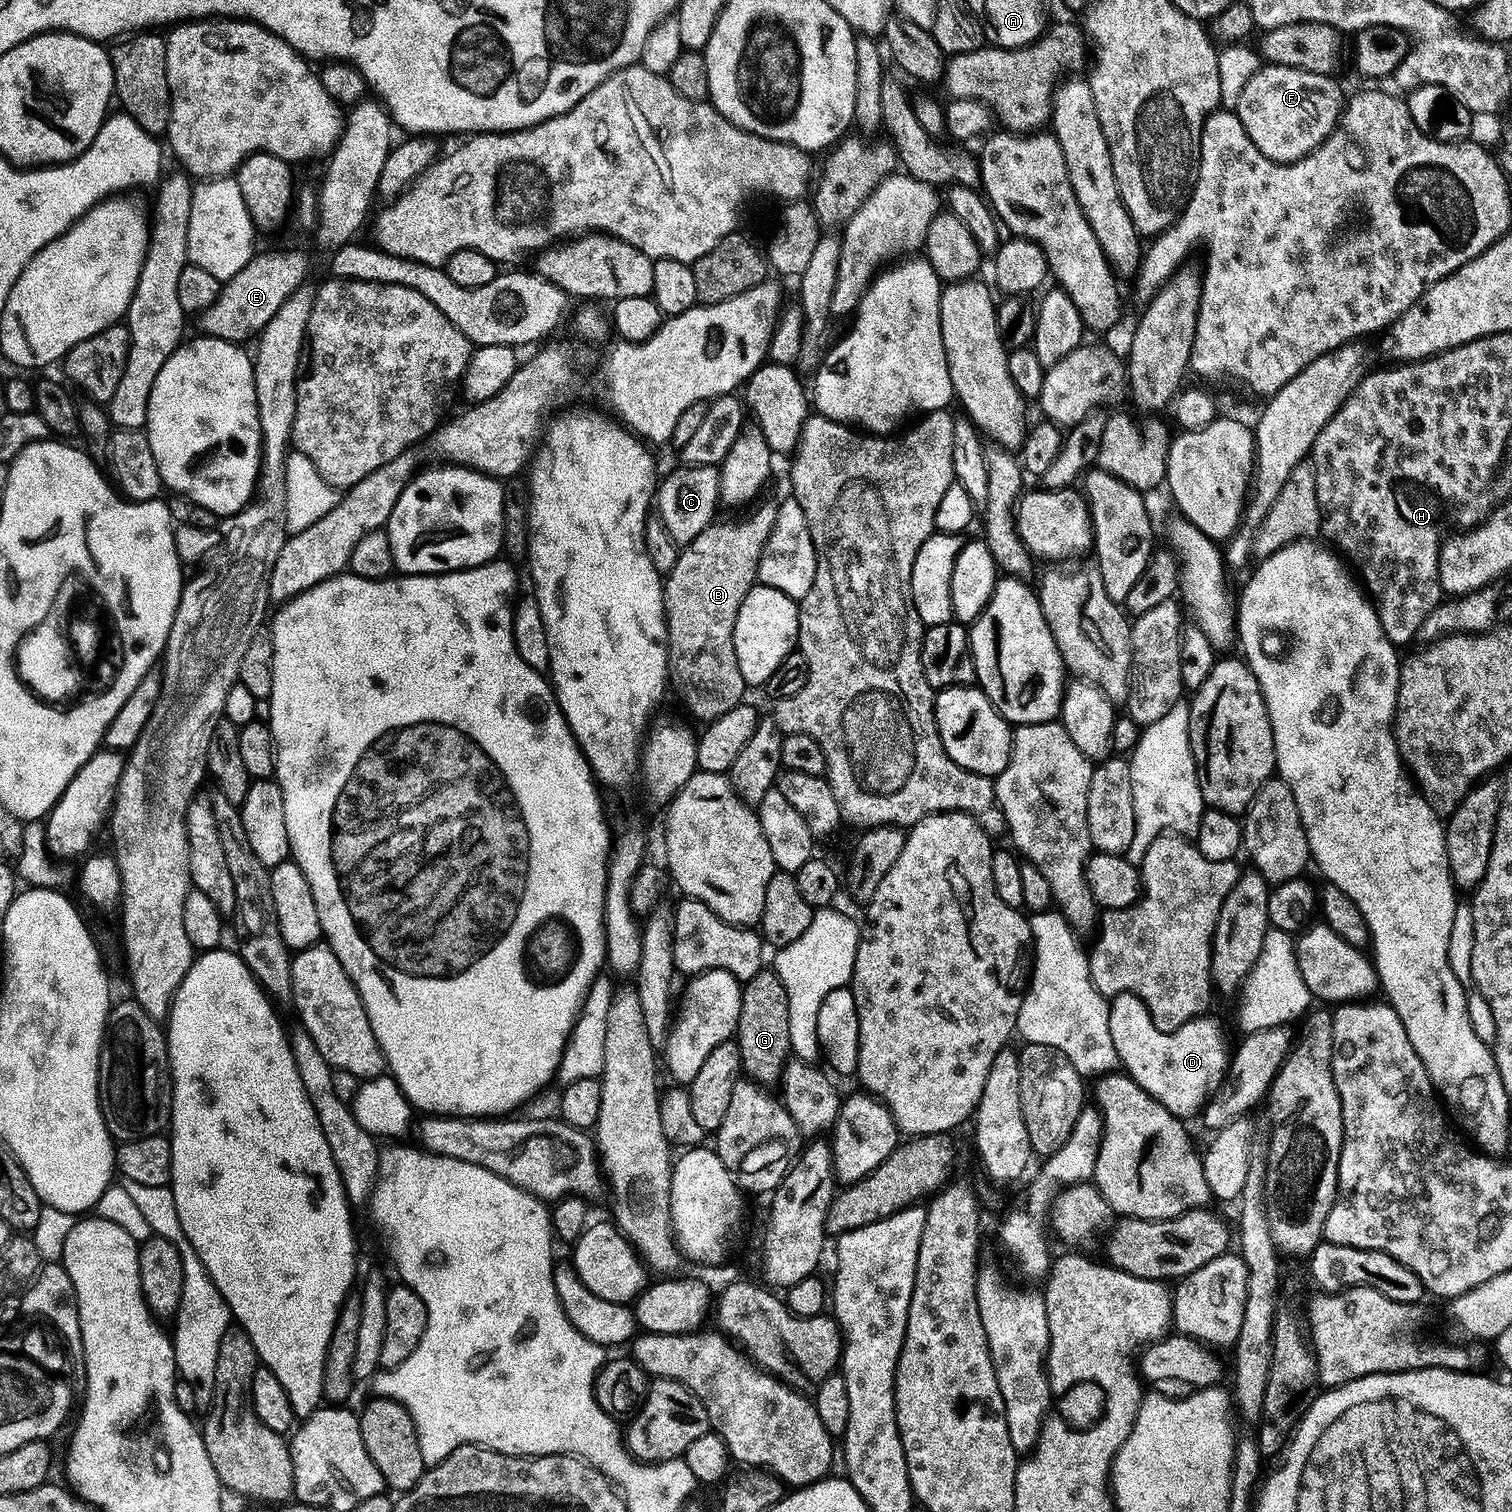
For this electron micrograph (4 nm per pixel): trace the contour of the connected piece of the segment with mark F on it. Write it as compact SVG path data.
M1264 66L1250 78L1249 84L1242 90L1235 114L1240 125L1246 130L1250 142L1263 156L1276 164L1297 164L1299 160L1304 160L1317 148L1321 148L1340 125L1340 117L1346 107L1346 95L1344 96L1343 90L1336 82L1331 76L1310 74L1306 70Z

